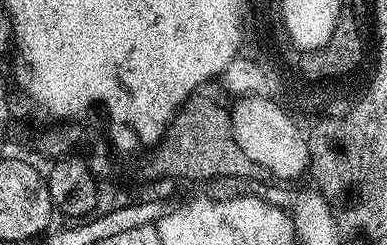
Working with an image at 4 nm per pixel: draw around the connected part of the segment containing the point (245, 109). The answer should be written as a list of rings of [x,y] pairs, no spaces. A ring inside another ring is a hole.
[[[239,96],[235,100],[239,101],[229,110],[231,130],[235,135],[235,141],[248,155],[248,159],[260,163],[263,167],[268,167],[279,182],[290,183],[288,181],[293,177],[300,176],[302,172],[306,173],[311,164],[310,152],[301,137],[299,124],[285,108],[278,106],[270,96],[250,96]]]

